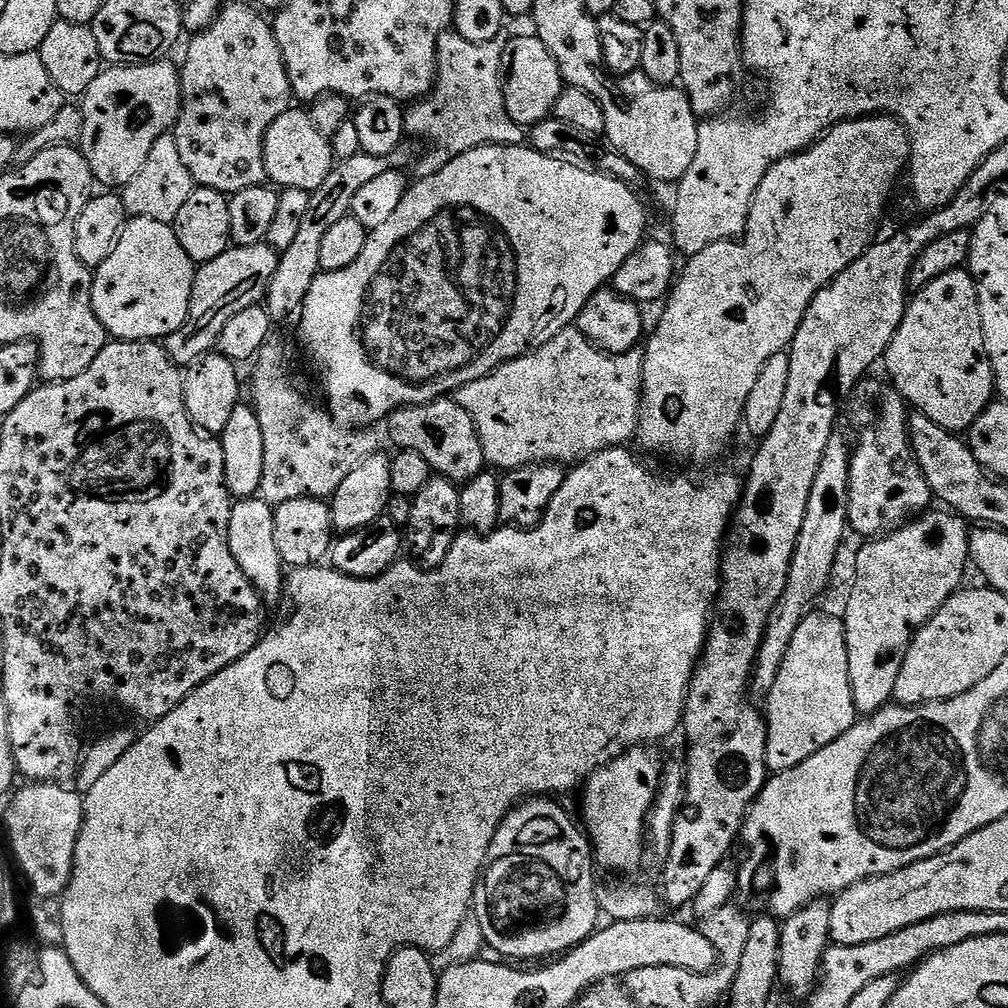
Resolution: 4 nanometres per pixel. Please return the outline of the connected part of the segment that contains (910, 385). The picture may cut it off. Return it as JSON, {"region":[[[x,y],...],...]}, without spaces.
{"region":[[[957,270],[942,274],[942,278],[934,278],[934,282],[919,289],[909,299],[902,322],[896,327],[894,338],[882,357],[882,364],[888,367],[887,379],[915,411],[930,418],[930,422],[938,422],[938,426],[947,432],[967,433],[994,400],[992,363],[982,334],[978,294],[971,272]]]}

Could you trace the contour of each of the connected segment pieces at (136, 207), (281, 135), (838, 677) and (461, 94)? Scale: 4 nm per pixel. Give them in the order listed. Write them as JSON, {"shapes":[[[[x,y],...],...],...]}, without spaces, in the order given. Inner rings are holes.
{"shapes":[[[[175,135],[159,136],[148,155],[146,166],[138,170],[134,179],[126,185],[122,192],[124,210],[129,217],[145,216],[158,222],[175,225],[178,210],[182,210],[186,198],[190,198],[194,181],[190,170],[182,163],[182,154],[178,154],[178,142]]],[[[290,110],[282,114],[282,118],[278,118],[270,126],[264,139],[264,161],[268,180],[277,189],[297,188],[311,194],[318,190],[318,186],[322,186],[322,182],[326,182],[326,178],[332,172],[332,142],[316,129],[307,111],[296,111]]],[[[809,611],[794,634],[794,642],[790,642],[790,650],[786,650],[786,662],[782,662],[782,670],[778,670],[778,678],[771,692],[767,693],[768,708],[768,745],[766,758],[769,769],[773,773],[785,772],[810,758],[810,754],[818,754],[822,746],[830,746],[846,730],[856,724],[858,713],[854,706],[854,698],[850,690],[850,662],[846,650],[846,634],[844,621],[839,615],[827,616],[824,612]]],[[[455,30],[443,32],[436,43],[436,87],[424,97],[407,105],[404,114],[404,130],[409,137],[432,140],[433,148],[414,164],[416,176],[421,180],[430,178],[442,170],[454,158],[486,144],[520,146],[526,140],[525,125],[514,122],[506,110],[504,97],[504,51],[508,40],[503,35],[495,36],[490,42],[470,42]]]]}

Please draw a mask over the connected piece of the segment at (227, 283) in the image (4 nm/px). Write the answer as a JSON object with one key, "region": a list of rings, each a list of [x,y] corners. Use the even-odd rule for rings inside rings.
{"region":[[[265,242],[241,248],[230,246],[218,254],[218,258],[199,265],[186,322],[173,336],[167,337],[168,357],[178,366],[186,366],[194,362],[194,358],[213,351],[219,345],[222,326],[226,326],[238,310],[260,304],[267,297],[270,278],[274,278],[279,261],[276,249]]]}

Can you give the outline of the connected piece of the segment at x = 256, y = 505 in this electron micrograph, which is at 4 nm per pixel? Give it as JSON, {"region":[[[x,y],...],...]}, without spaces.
{"region":[[[240,498],[233,503],[230,522],[228,523],[228,545],[234,562],[242,566],[242,574],[250,578],[265,601],[281,599],[286,588],[286,568],[278,554],[278,542],[274,542],[273,505],[259,498]]]}

